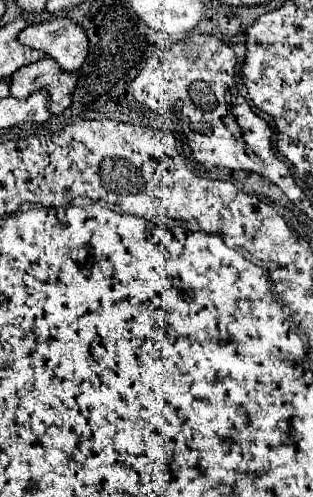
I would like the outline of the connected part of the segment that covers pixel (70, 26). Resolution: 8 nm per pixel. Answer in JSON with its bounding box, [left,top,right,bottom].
[18,17,88,71]

